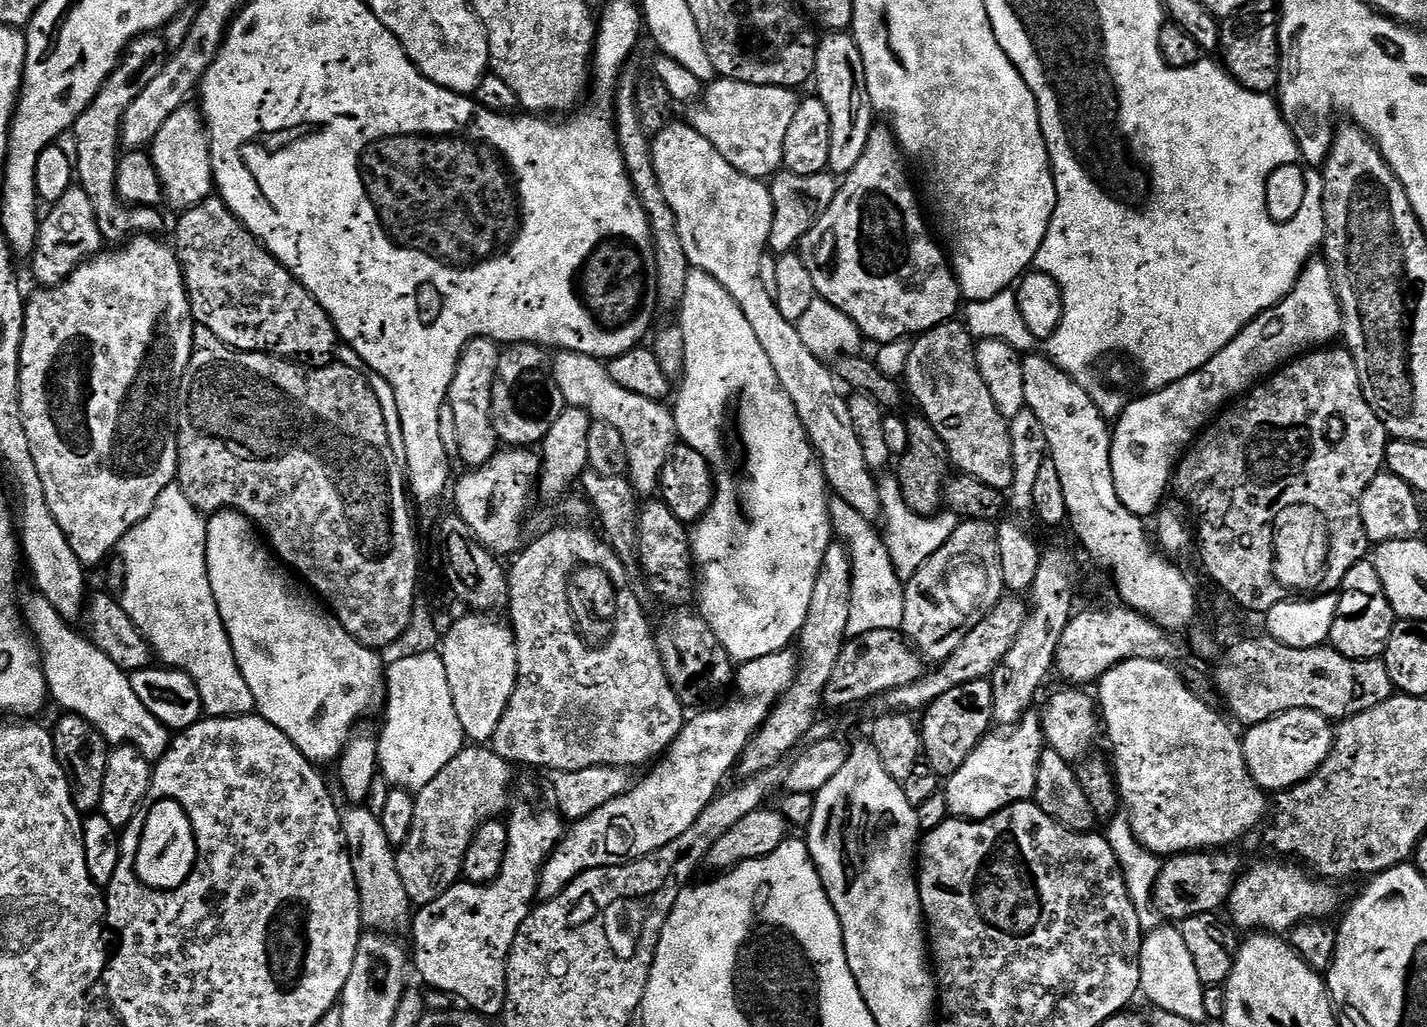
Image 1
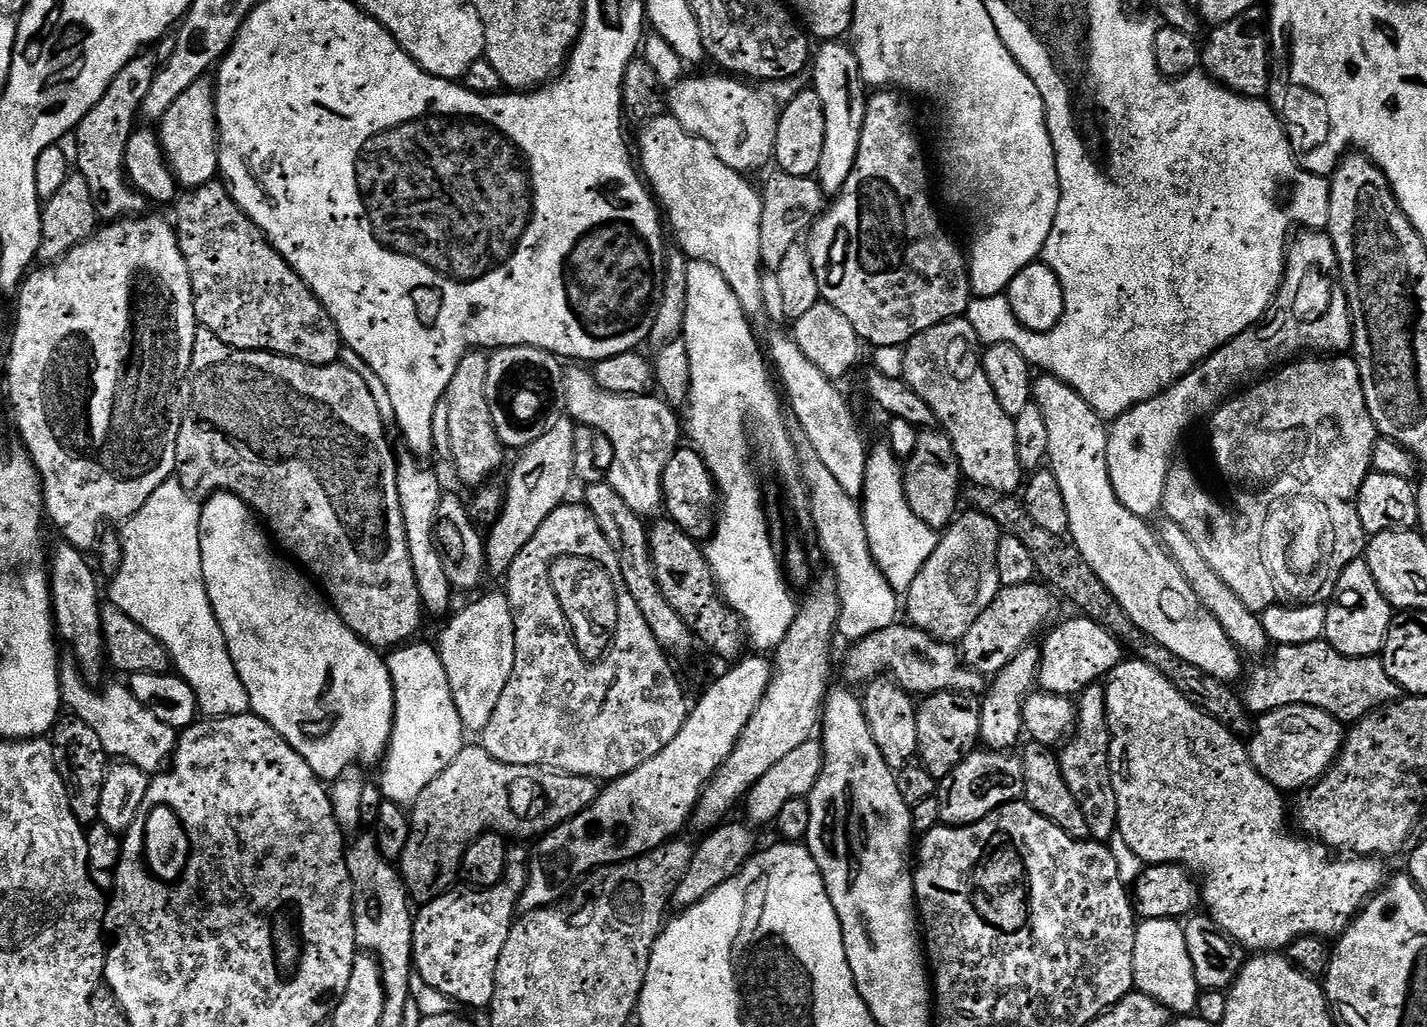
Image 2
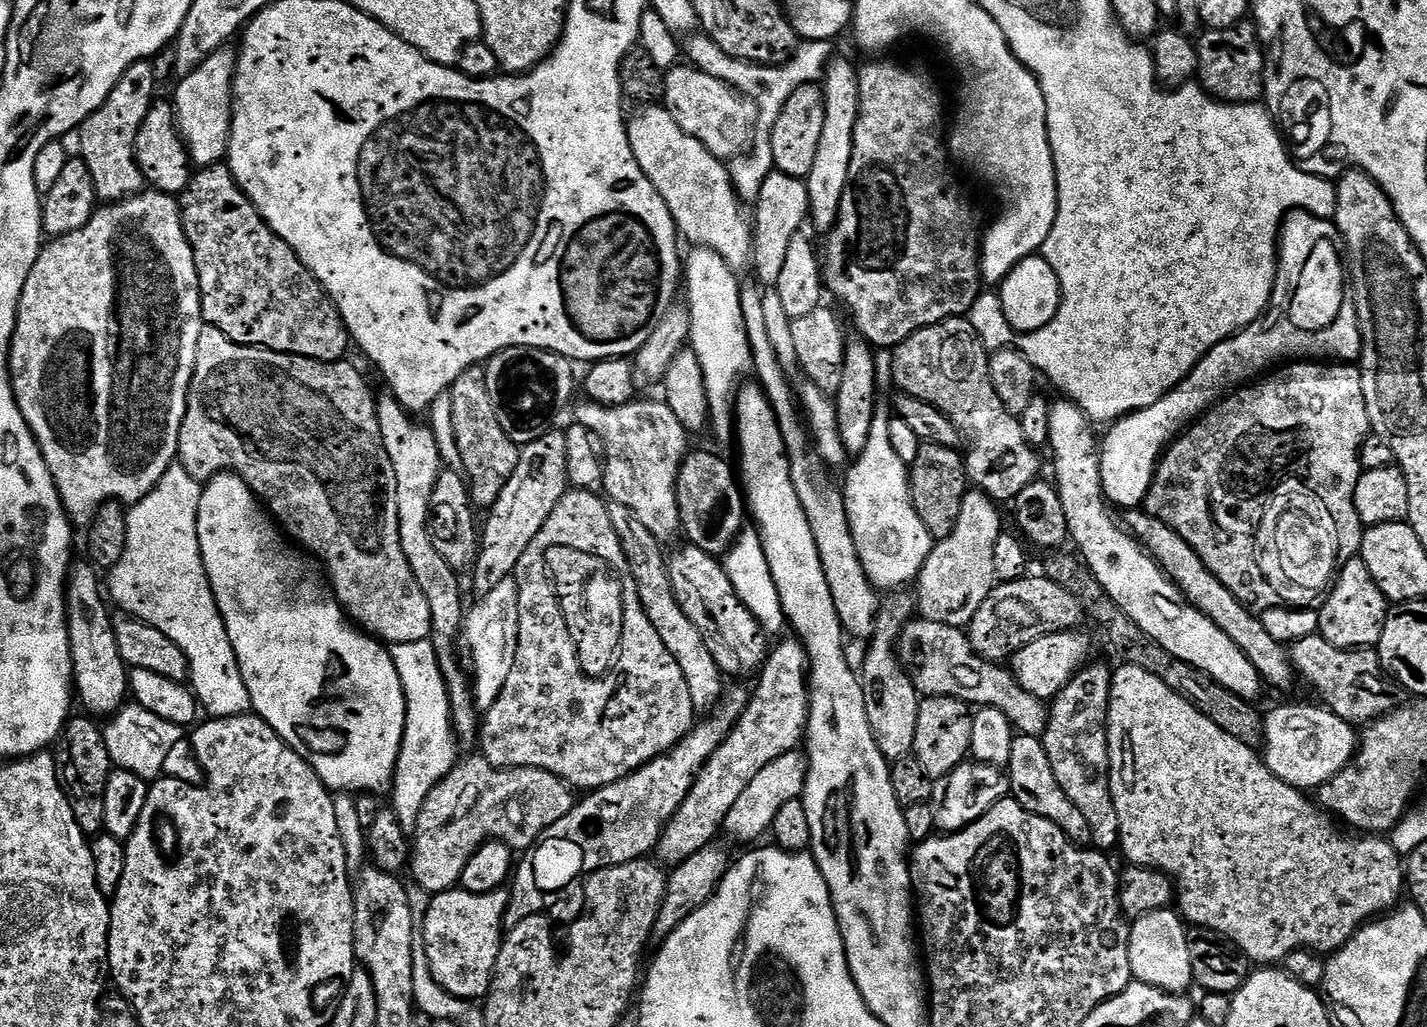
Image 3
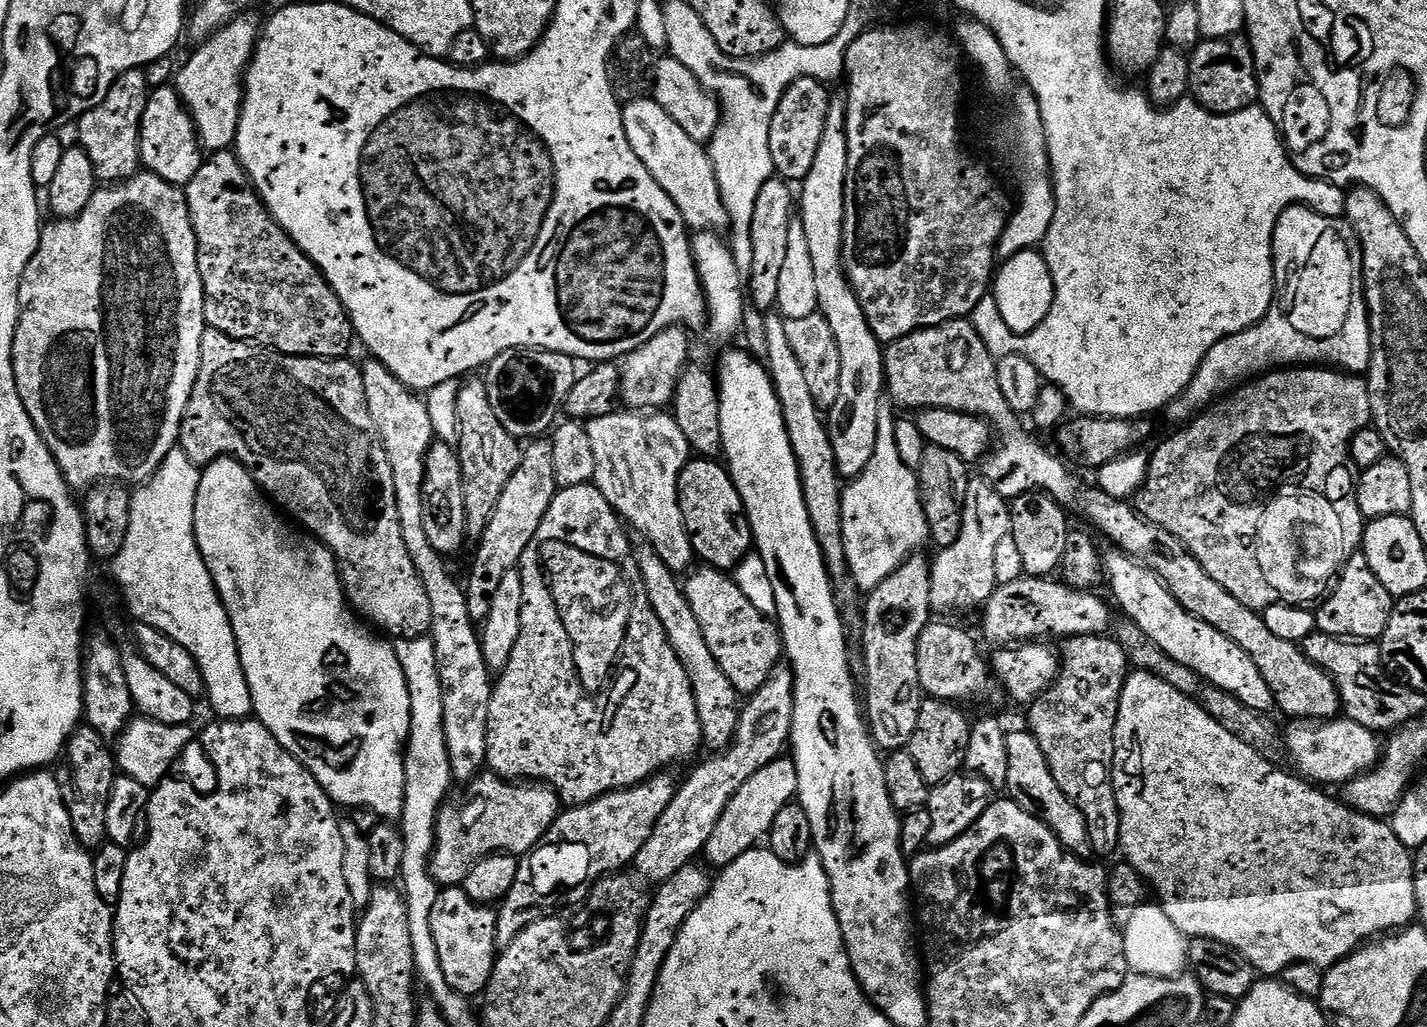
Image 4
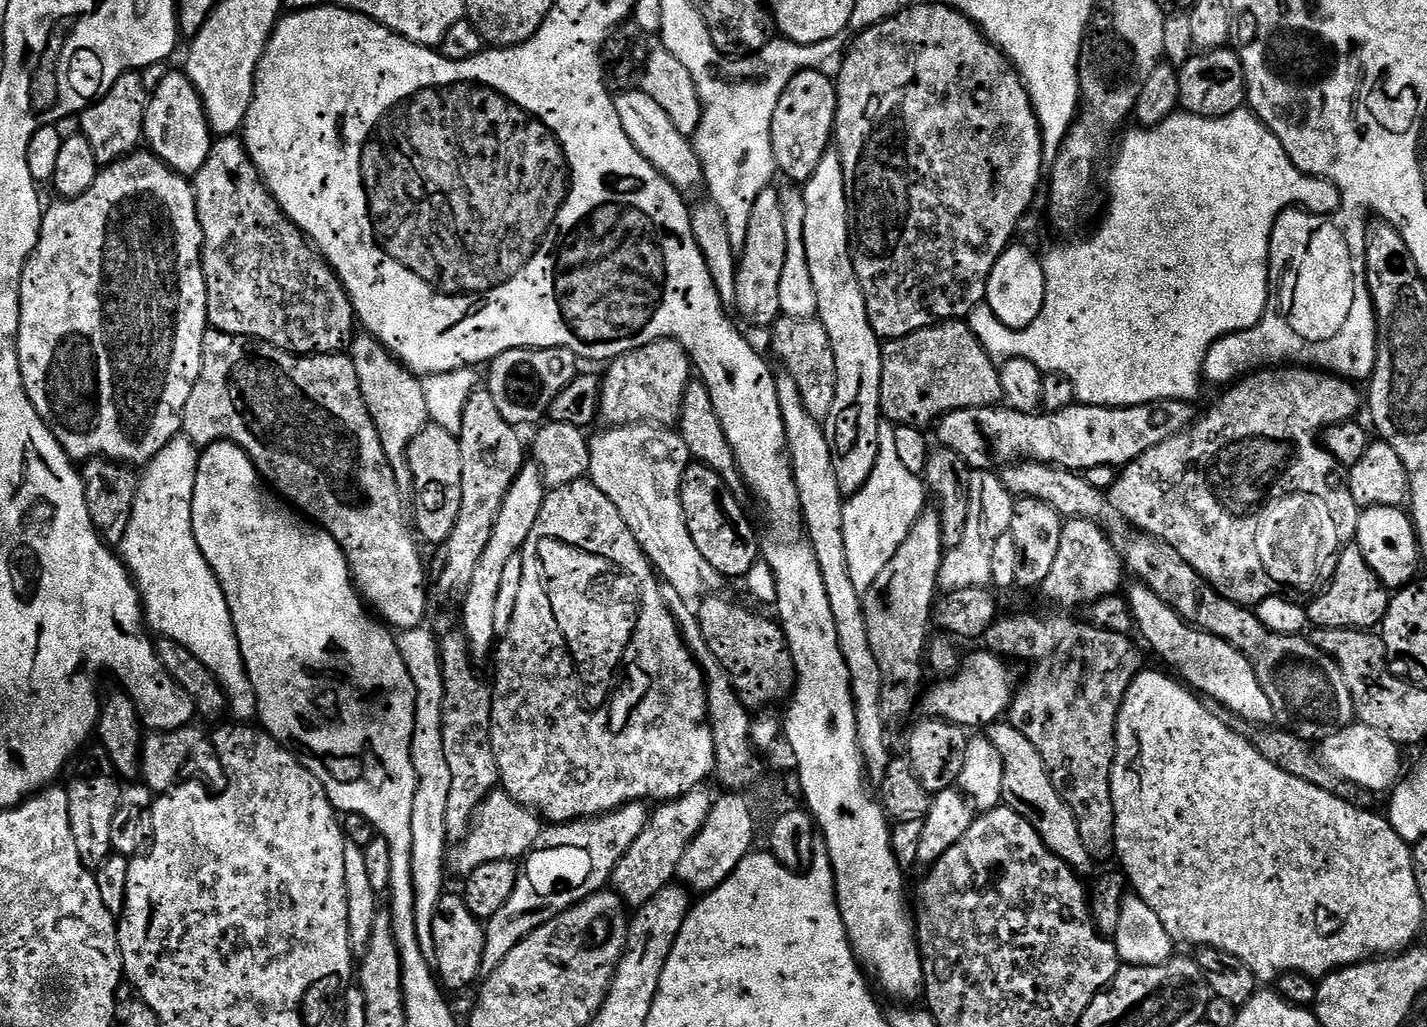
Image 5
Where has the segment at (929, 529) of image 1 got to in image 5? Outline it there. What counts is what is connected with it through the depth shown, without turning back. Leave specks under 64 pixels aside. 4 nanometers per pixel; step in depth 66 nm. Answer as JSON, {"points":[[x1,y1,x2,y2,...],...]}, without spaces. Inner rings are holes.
{"points":[[884,422,878,434,878,458,866,486,847,497,842,518,842,530,846,534,846,566,850,566,850,578,854,581,854,590,861,594,874,586,874,578,886,570,886,562,898,554,898,546,906,542,906,534,914,522,924,513,926,484,923,479,910,470,898,458,898,449,894,442,897,425]]}

